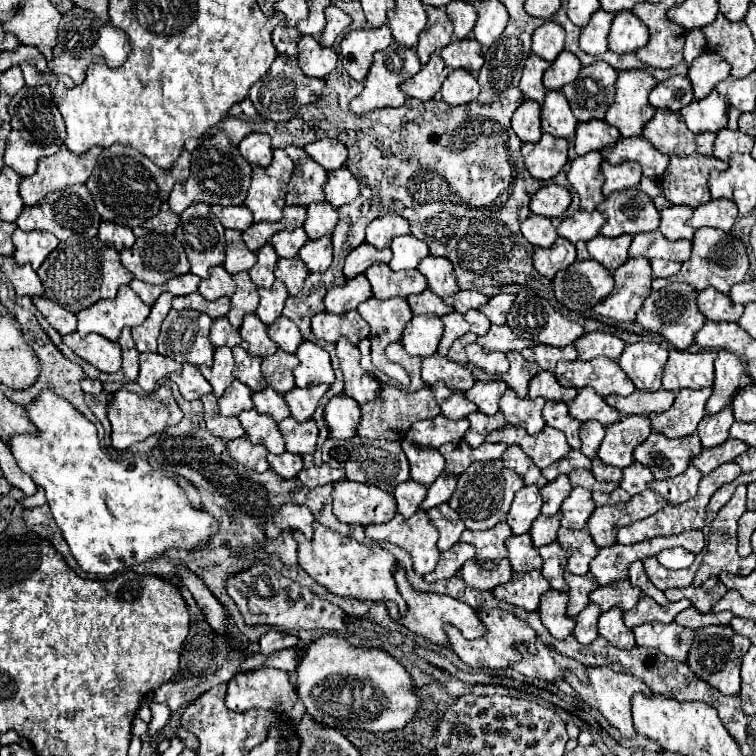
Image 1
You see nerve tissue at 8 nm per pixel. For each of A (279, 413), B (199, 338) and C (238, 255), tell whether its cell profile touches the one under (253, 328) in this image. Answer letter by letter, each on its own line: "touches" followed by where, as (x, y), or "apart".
A: apart
B: apart
C: apart

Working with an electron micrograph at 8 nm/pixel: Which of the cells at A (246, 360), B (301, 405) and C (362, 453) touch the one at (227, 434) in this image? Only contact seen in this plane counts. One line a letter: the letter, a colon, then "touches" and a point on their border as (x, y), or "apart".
A: apart
B: apart
C: apart

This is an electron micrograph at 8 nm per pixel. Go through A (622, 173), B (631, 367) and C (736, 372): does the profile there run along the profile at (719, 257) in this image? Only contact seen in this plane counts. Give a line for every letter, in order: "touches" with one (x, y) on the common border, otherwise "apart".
A: apart
B: apart
C: apart

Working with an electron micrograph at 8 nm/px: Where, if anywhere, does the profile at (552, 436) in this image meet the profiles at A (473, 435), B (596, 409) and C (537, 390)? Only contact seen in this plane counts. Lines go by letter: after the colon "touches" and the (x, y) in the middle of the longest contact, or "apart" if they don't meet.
A: touches (494, 430)
B: apart
C: apart

